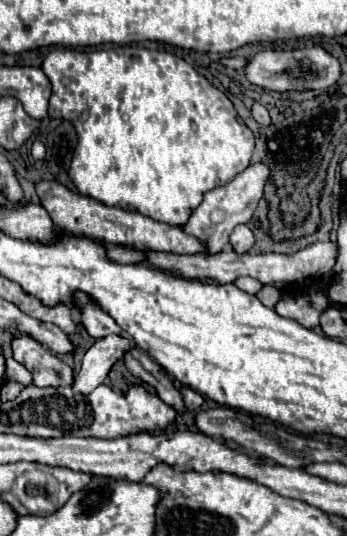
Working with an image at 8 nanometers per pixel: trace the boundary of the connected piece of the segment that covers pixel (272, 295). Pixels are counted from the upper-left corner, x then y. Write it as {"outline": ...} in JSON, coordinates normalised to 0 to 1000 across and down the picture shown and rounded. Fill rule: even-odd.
{"outline":[[[755,534],[755,541],[749,541],[738,552],[744,552],[744,560],[749,560],[761,571],[790,575],[790,567],[795,567],[801,556],[807,556],[807,545],[801,545],[790,534]]]}

